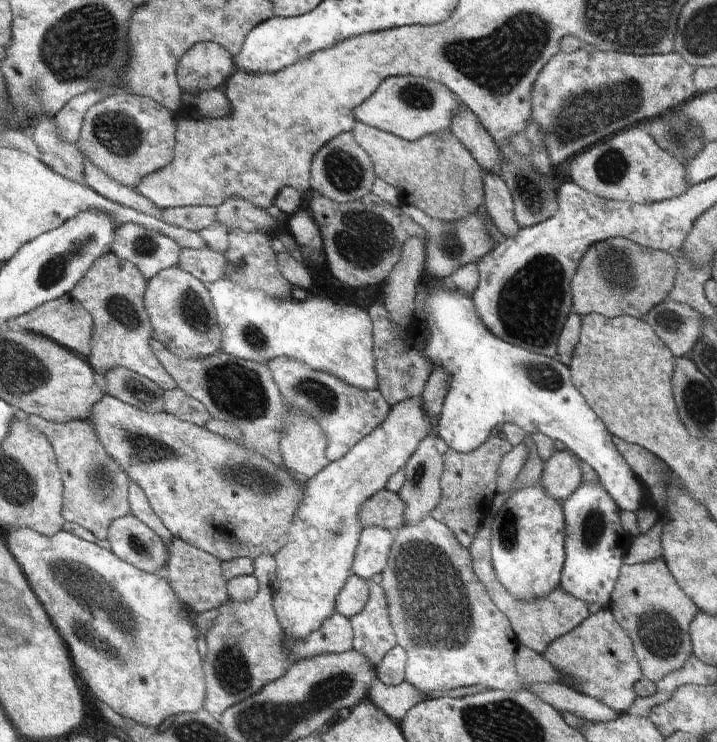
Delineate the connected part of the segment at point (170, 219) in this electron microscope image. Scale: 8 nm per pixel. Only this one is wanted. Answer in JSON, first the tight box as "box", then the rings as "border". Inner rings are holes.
{"box":[162,207,215,232],"border":[[[168,207],[162,211],[162,219],[175,227],[198,232],[215,222],[215,207]]]}

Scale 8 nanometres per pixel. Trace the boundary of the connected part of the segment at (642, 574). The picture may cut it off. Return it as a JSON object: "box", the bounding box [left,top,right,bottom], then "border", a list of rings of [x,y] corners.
{"box":[608,557,699,683],"border":[[[654,557],[652,560],[638,564],[622,565],[619,580],[611,594],[608,608],[633,642],[633,649],[640,663],[643,676],[652,682],[657,683],[667,674],[682,668],[688,656],[693,654],[689,626],[697,615],[699,608],[678,586],[663,557]]]}

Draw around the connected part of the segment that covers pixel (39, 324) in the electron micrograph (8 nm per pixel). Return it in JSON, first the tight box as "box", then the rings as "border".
{"box":[16,294,93,358],"border":[[[69,294],[51,300],[50,303],[38,305],[38,308],[16,318],[16,322],[25,331],[47,336],[81,357],[88,358],[91,353],[93,318],[82,304],[76,302]]]}

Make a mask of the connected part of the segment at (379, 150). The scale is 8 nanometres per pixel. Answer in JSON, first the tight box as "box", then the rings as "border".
{"box":[351,123,484,222],"border":[[[357,123],[351,133],[362,150],[365,150],[370,157],[377,178],[391,184],[400,193],[402,204],[416,207],[430,218],[448,222],[464,220],[483,208],[484,170],[452,131],[446,129],[442,132],[427,134],[415,141],[407,141],[377,128]]]}

